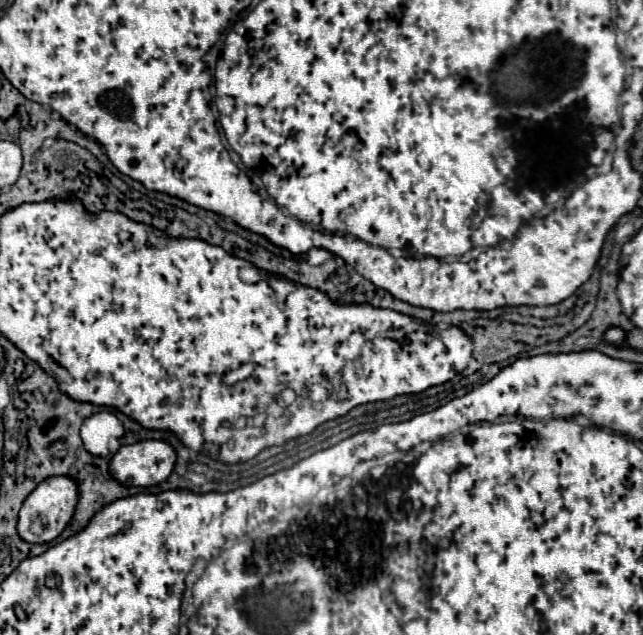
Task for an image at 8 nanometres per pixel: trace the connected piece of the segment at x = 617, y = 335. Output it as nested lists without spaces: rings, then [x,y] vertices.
[[[609,327],[603,337],[605,337],[605,341],[607,341],[609,345],[615,345],[615,347],[621,347],[621,345],[627,343],[625,331],[621,331],[621,327]]]

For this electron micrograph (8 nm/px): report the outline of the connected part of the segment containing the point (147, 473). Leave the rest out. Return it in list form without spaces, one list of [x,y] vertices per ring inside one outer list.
[[[147,439],[133,445],[123,445],[113,455],[109,469],[119,483],[151,487],[171,475],[175,459],[175,449],[167,441]]]

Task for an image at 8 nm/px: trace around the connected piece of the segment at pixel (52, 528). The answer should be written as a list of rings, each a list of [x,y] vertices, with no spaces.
[[[57,475],[57,477],[49,477],[45,481],[41,481],[37,485],[37,489],[25,499],[25,503],[19,511],[17,531],[19,531],[21,539],[25,539],[29,543],[53,541],[71,521],[75,507],[77,507],[77,499],[79,499],[79,491],[77,491],[75,479],[71,479],[67,475]]]

